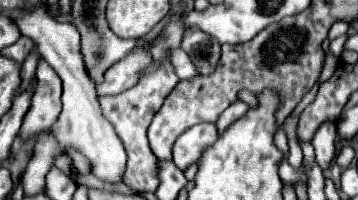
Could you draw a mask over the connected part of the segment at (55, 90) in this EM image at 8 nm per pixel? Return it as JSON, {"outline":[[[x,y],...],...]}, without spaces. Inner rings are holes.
{"outline":[[[39,58],[37,62],[37,90],[31,102],[29,112],[23,118],[23,126],[19,130],[19,138],[23,142],[35,138],[45,128],[57,122],[61,114],[61,80],[49,64]]]}

